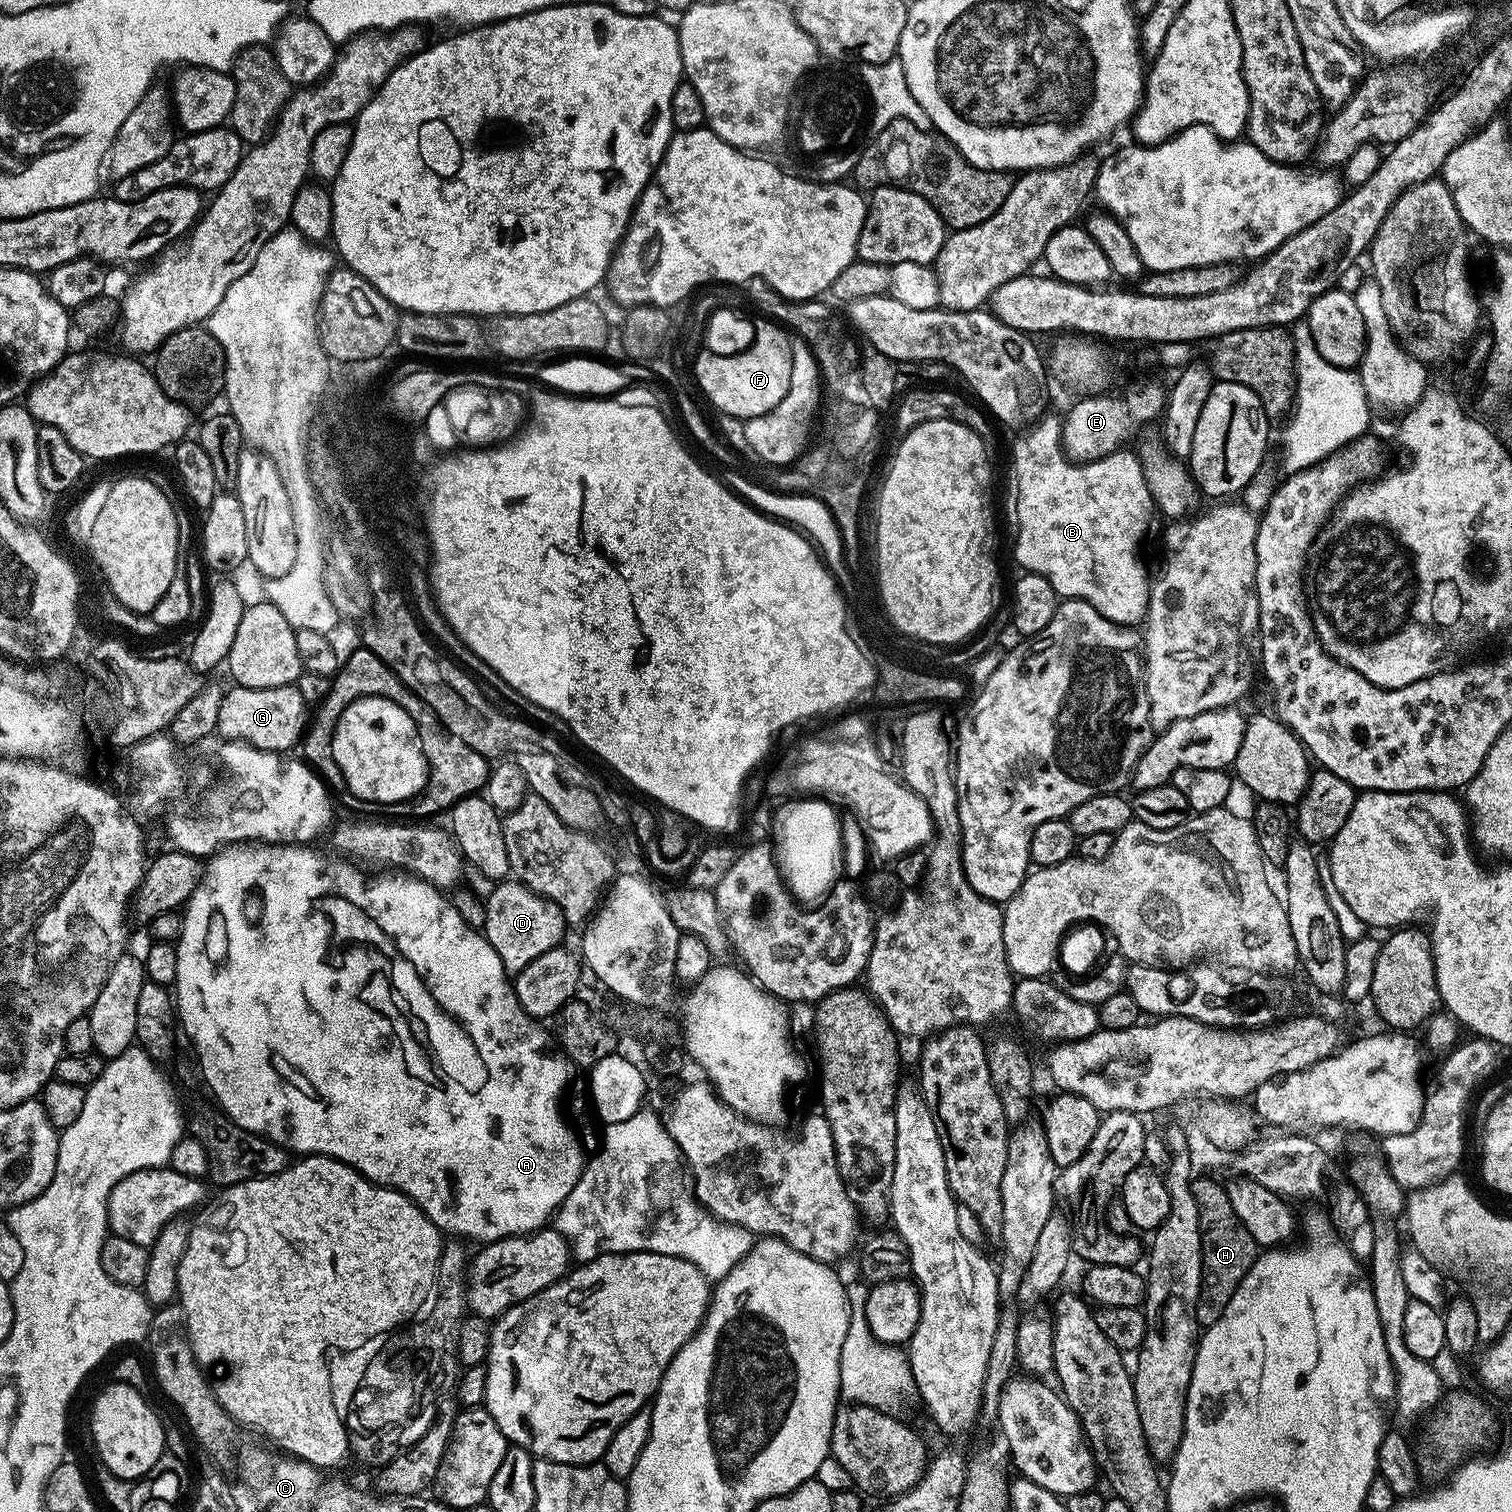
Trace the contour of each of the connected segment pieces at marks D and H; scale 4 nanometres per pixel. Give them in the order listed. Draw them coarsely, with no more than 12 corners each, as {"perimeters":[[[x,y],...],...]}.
{"perimeters":[[[519,882],[486,897],[482,935],[508,974],[561,943],[556,904]],[[1192,1181],[1202,1238],[1196,1322],[1214,1326],[1256,1261],[1228,1189]]]}

